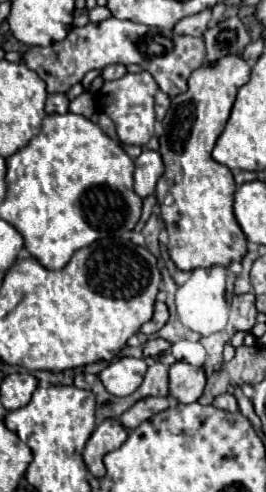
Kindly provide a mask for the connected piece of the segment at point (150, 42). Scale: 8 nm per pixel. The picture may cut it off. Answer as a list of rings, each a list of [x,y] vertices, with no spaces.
[[[109,18],[103,22],[89,22],[83,28],[73,28],[65,40],[55,42],[47,48],[31,48],[25,54],[25,64],[39,74],[47,84],[47,92],[67,92],[73,84],[81,82],[81,78],[89,70],[103,70],[109,64],[139,64],[143,70],[151,72],[159,88],[171,98],[185,92],[187,80],[193,70],[197,70],[205,60],[205,44],[201,38],[177,34],[175,30],[161,30],[143,26],[131,20]]]

